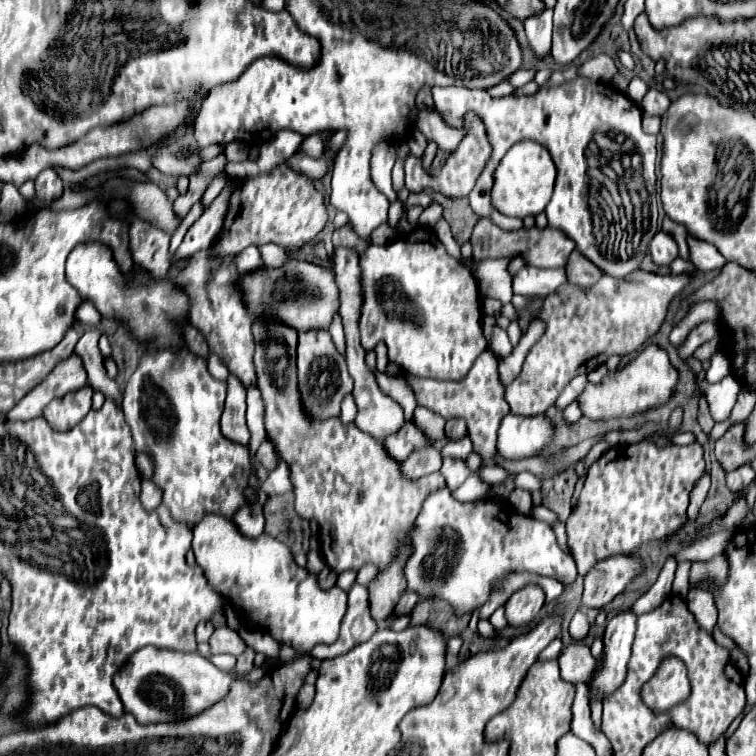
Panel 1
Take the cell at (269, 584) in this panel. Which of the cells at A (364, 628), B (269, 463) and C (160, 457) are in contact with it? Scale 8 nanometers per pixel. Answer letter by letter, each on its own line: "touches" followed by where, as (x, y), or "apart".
A: touches (339, 627)
B: apart
C: touches (212, 513)

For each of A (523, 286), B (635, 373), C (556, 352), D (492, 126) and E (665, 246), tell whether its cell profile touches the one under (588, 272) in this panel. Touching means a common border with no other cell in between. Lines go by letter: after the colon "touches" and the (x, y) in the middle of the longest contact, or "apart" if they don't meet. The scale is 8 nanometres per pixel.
A: touches (565, 274)
B: apart
C: touches (584, 286)
D: touches (589, 260)
E: apart

